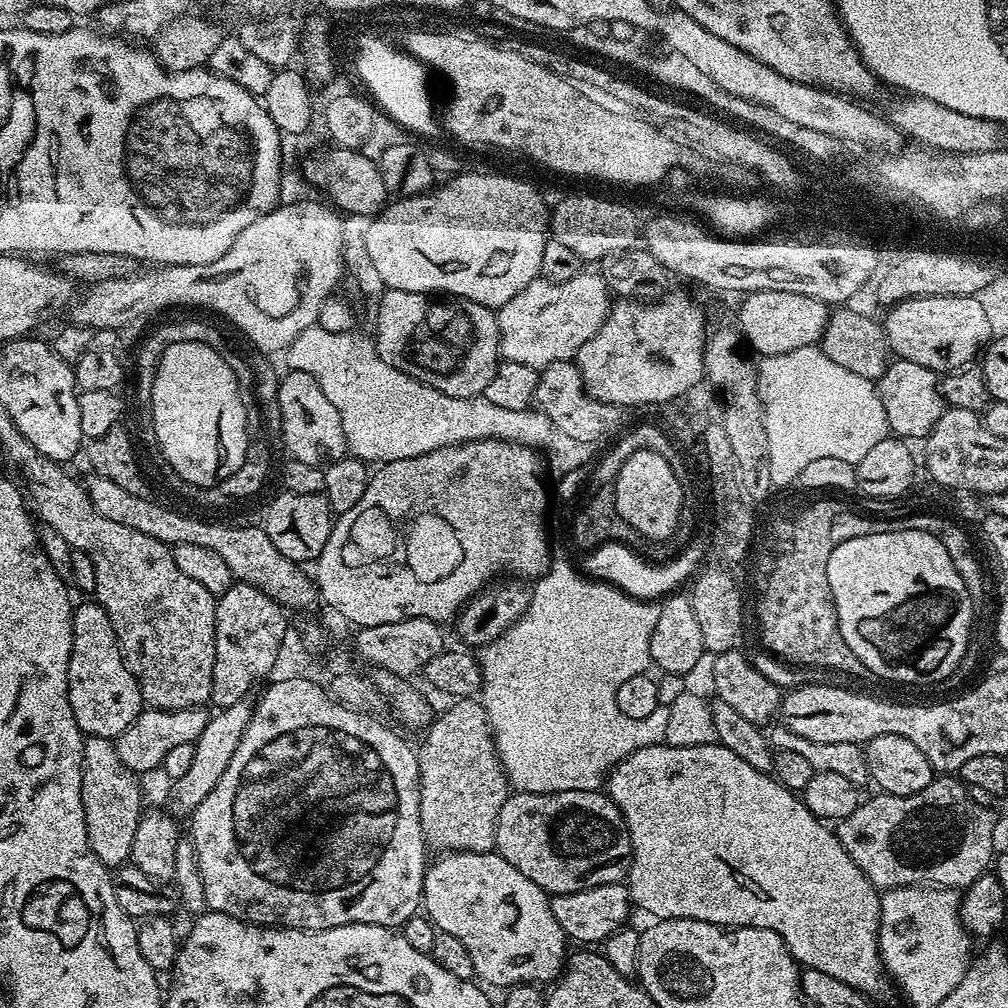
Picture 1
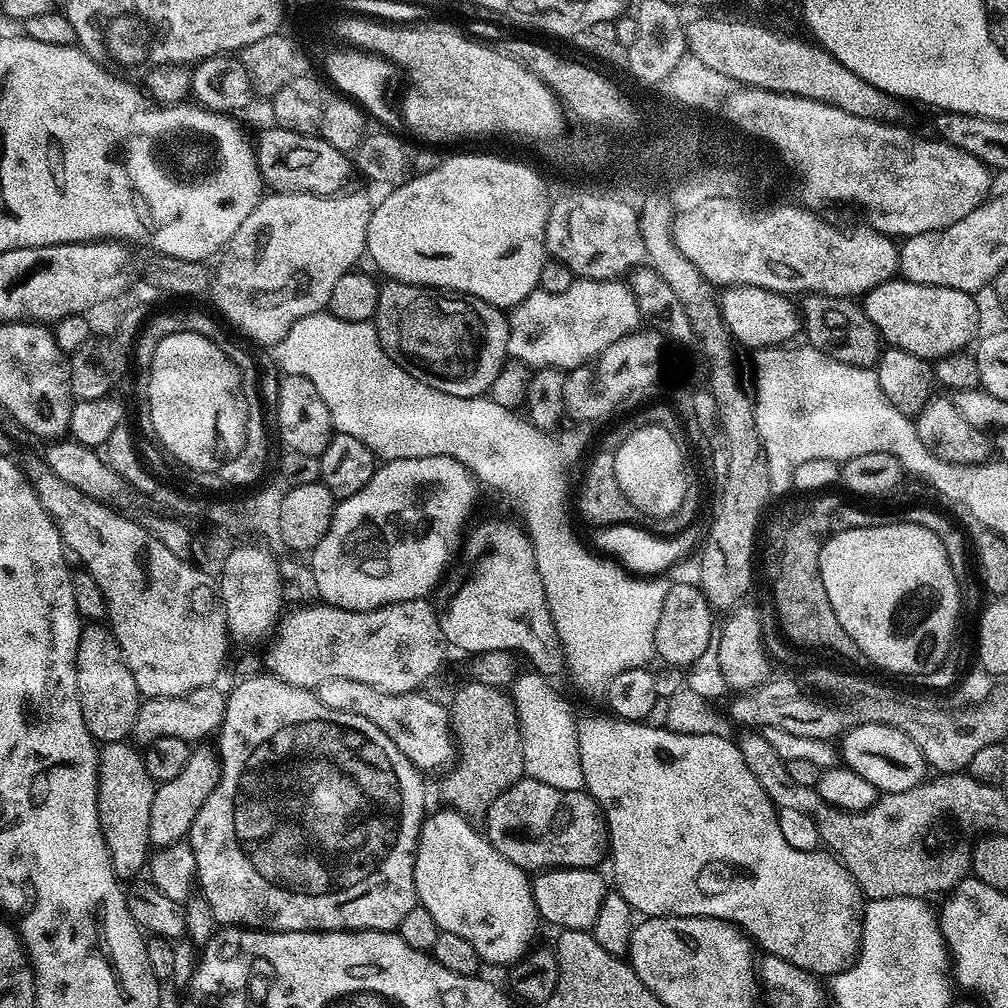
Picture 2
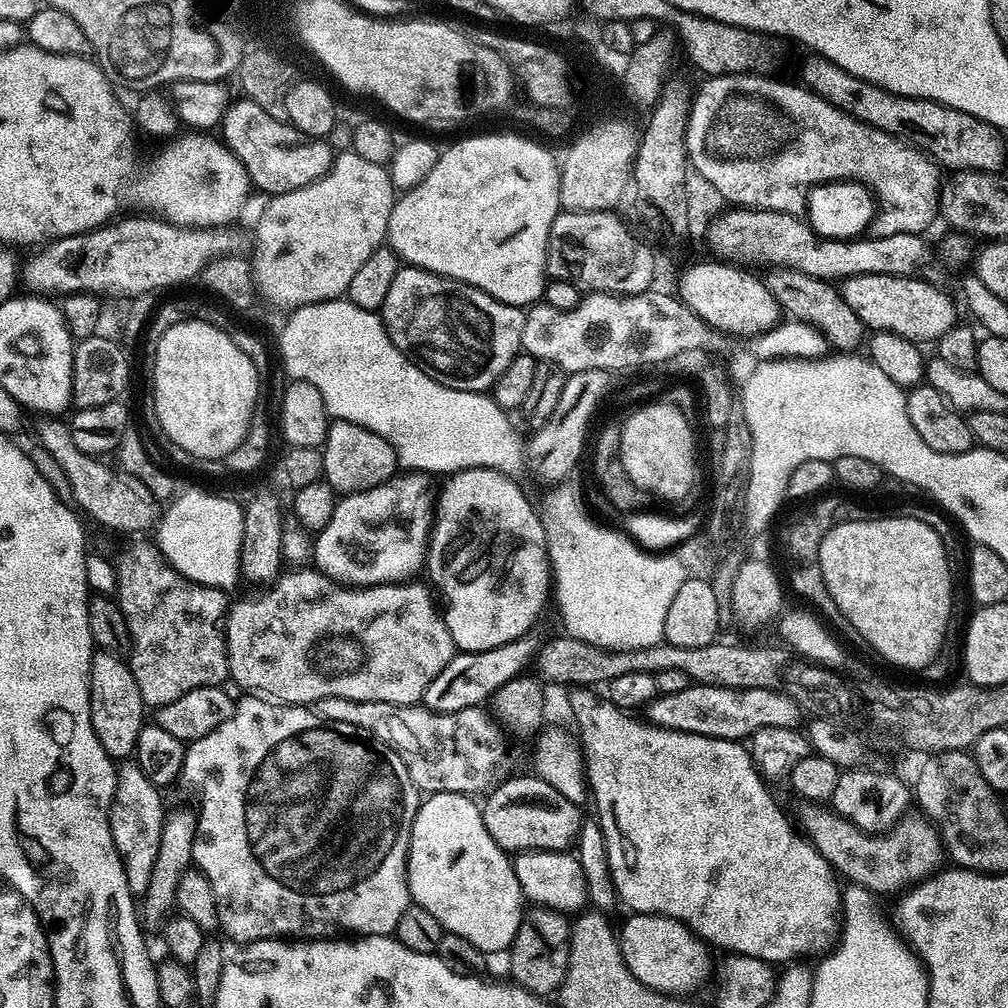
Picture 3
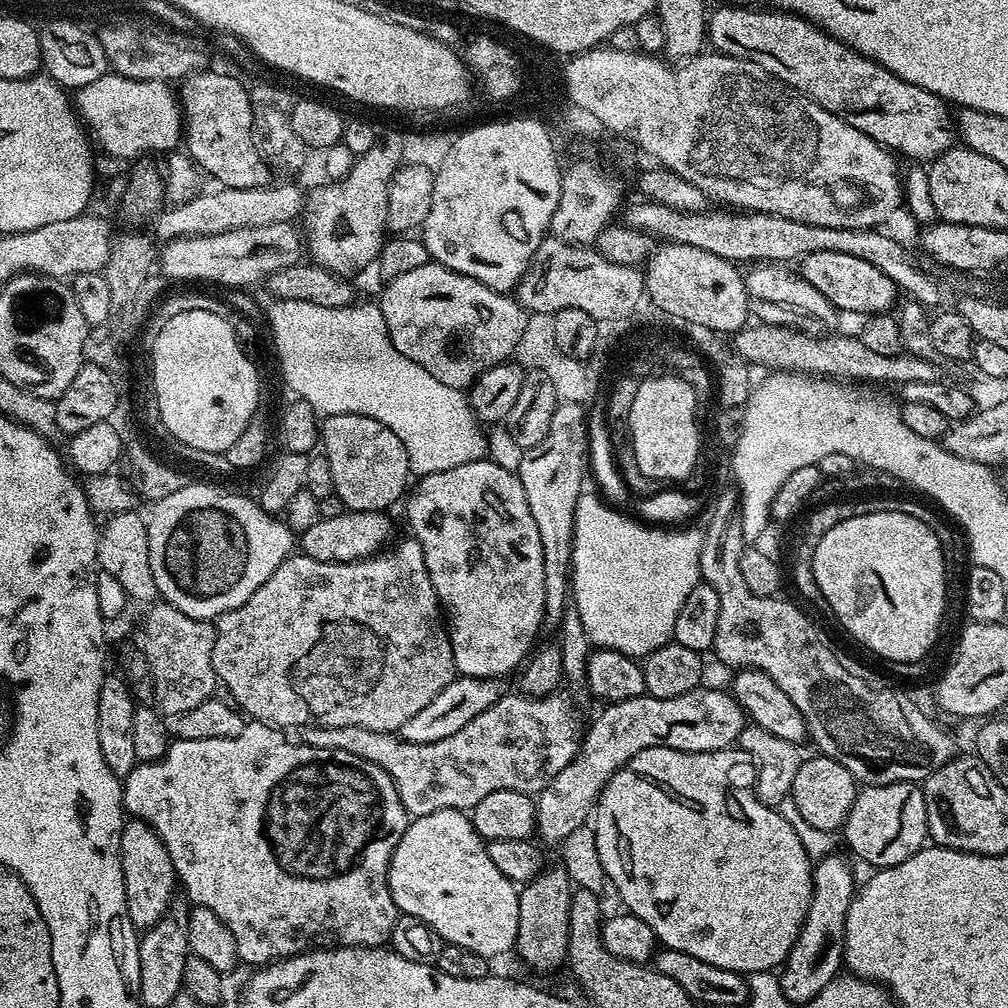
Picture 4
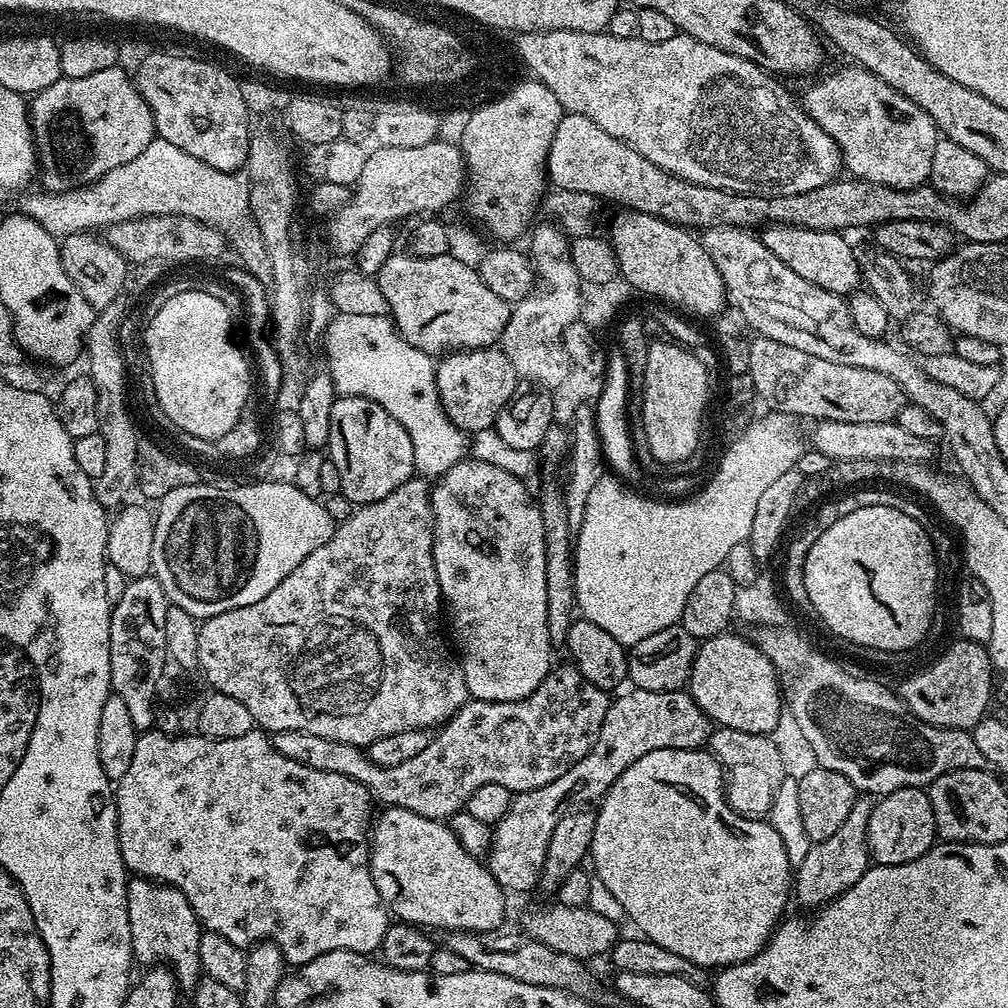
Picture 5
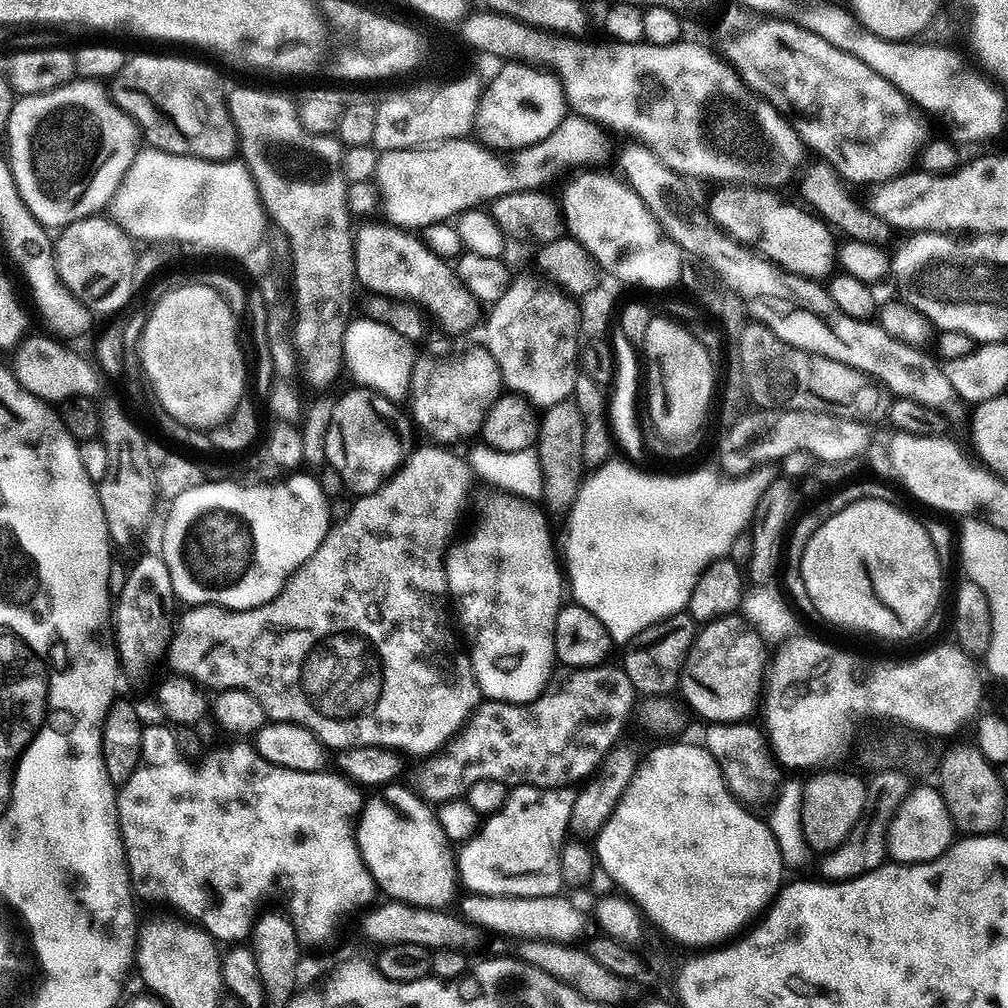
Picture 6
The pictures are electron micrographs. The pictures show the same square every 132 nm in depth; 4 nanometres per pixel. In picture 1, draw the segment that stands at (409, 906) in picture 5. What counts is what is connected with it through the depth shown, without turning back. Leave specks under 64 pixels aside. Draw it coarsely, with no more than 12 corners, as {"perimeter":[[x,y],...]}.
{"perimeter":[[449,851],[422,906],[500,990],[555,981],[566,937],[495,851]]}

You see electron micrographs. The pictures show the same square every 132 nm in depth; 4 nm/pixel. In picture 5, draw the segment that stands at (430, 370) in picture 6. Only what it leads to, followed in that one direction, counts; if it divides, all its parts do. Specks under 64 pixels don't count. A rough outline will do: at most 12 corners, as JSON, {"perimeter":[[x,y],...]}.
{"perimeter":[[498,346],[435,361],[438,398],[466,434],[489,431],[518,391]]}

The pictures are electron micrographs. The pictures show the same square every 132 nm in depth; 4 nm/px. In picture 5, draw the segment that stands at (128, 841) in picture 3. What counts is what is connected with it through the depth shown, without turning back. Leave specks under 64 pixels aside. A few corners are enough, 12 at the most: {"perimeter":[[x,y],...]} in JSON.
{"perimeter":[[132,878],[126,910],[137,965],[202,979],[202,925],[186,894]]}

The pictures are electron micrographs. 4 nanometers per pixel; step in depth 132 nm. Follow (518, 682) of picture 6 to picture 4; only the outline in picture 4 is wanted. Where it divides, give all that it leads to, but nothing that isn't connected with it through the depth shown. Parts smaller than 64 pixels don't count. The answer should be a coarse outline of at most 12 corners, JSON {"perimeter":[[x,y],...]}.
{"perimeter":[[519,475],[419,477],[408,524],[457,673],[500,678],[541,627],[544,551]]}

